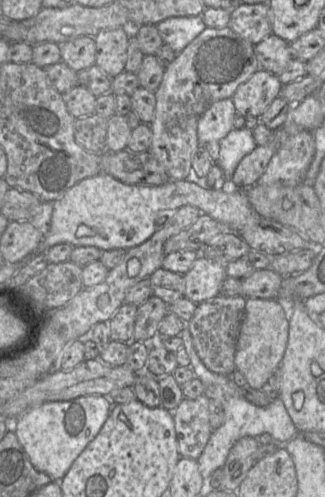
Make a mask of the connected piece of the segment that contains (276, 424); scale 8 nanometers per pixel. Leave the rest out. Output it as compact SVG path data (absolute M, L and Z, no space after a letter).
M186 324L180 336L183 339L183 347L190 358L190 367L194 371L195 376L204 385L205 396L209 399L219 400L225 411L224 422L220 427L213 430L203 452L197 459L199 471L205 481L209 479L216 469L224 466L230 449L240 438L245 436L256 437L262 433L269 433L275 442L285 444L299 434L280 397L272 399L271 403L267 406L252 404L242 395L243 388L236 385L232 376L212 372L203 364L194 348L192 337Z

